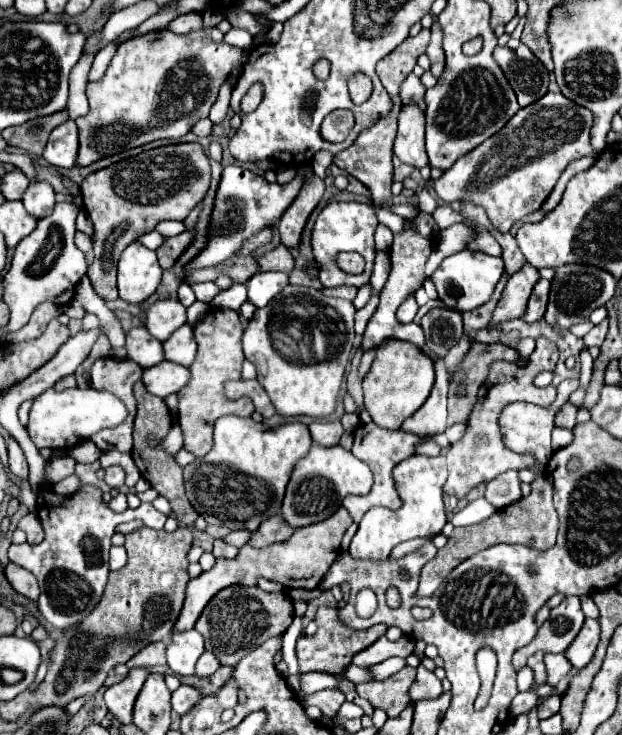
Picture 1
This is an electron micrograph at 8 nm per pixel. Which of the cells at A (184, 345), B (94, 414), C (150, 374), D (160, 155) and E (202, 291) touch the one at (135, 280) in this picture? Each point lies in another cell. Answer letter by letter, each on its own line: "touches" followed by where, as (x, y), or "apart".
A: apart
B: apart
C: apart
D: touches (117, 264)
E: apart

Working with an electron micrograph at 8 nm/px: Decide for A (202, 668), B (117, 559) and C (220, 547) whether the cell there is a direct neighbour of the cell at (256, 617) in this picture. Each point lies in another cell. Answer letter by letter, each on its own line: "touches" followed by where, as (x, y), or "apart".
A: touches (214, 655)
B: apart
C: apart

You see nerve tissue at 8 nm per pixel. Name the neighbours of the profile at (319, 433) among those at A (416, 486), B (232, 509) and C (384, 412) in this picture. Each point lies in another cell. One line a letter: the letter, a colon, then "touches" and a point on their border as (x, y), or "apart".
A: apart
B: touches (309, 432)
C: apart

